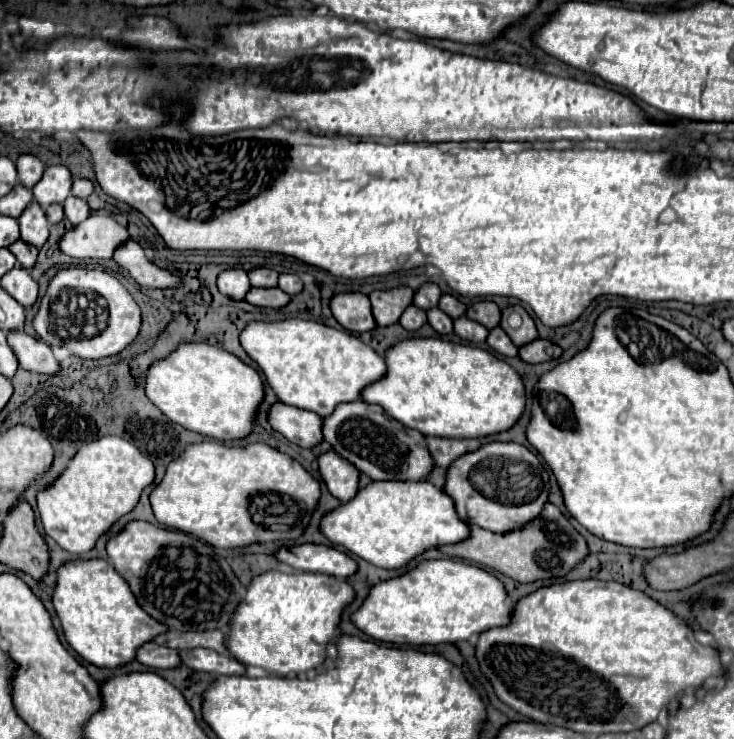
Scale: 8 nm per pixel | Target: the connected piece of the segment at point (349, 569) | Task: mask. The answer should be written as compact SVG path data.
M299 545L285 549L281 547L275 557L295 569L303 569L309 573L325 573L333 577L351 577L357 573L357 561L351 559L347 553L337 551L335 547L325 545Z

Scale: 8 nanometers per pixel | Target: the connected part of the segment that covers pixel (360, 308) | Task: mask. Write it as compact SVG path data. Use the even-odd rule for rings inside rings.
M343 293L331 299L333 317L347 329L347 331L371 331L377 327L371 315L371 303L361 293Z

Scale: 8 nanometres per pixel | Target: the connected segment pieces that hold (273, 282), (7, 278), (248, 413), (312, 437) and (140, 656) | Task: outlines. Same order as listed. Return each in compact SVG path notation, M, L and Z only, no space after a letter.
M259 267L249 271L249 279L253 287L277 287L277 271L267 269L267 267Z
M15 267L1 279L1 287L25 309L33 307L39 297L39 285L33 281L31 273L23 267Z
M205 343L179 345L169 357L153 363L147 373L145 393L173 423L219 441L249 437L265 399L261 375L253 367Z
M277 403L269 411L269 421L275 431L283 433L291 443L303 447L303 449L313 449L323 441L323 419L315 413Z
M145 643L137 651L137 661L141 661L147 667L153 667L153 669L175 669L181 665L179 651L157 645L157 643Z

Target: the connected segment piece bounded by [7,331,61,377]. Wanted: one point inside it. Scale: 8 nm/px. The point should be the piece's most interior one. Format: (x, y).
(34, 355)

